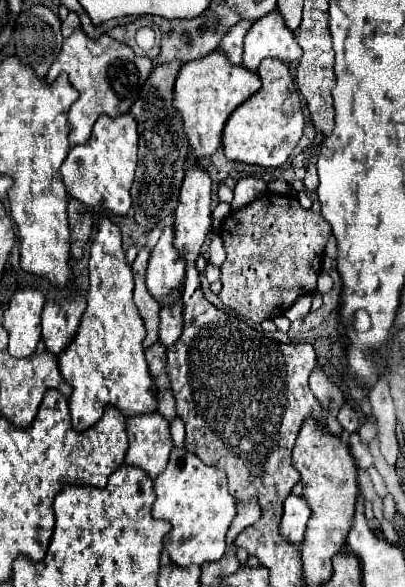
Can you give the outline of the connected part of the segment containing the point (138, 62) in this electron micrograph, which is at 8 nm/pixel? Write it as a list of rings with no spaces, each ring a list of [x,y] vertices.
[[[82,29],[74,31],[68,39],[64,39],[62,51],[58,59],[52,63],[46,82],[55,81],[55,71],[68,73],[68,79],[72,87],[80,93],[78,101],[70,107],[70,143],[82,145],[88,141],[90,131],[100,115],[118,117],[130,111],[132,103],[138,99],[140,87],[148,79],[148,73],[152,73],[154,63],[148,57],[138,57],[132,49],[128,49],[124,43],[118,43],[110,35],[102,35],[98,39],[90,39]]]

